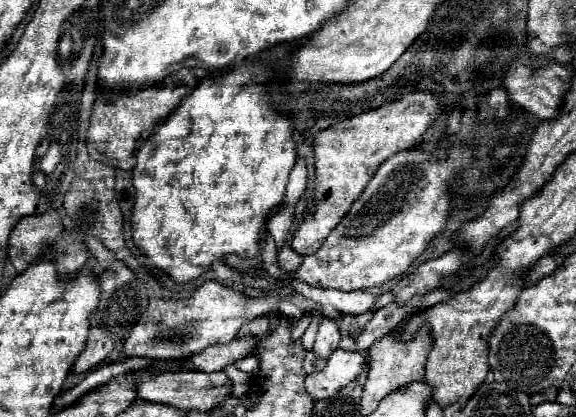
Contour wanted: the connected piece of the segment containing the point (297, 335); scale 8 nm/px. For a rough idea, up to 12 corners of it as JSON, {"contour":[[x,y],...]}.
{"contour":[[306,311],[292,327],[291,338],[297,341],[303,336],[313,313]]}

